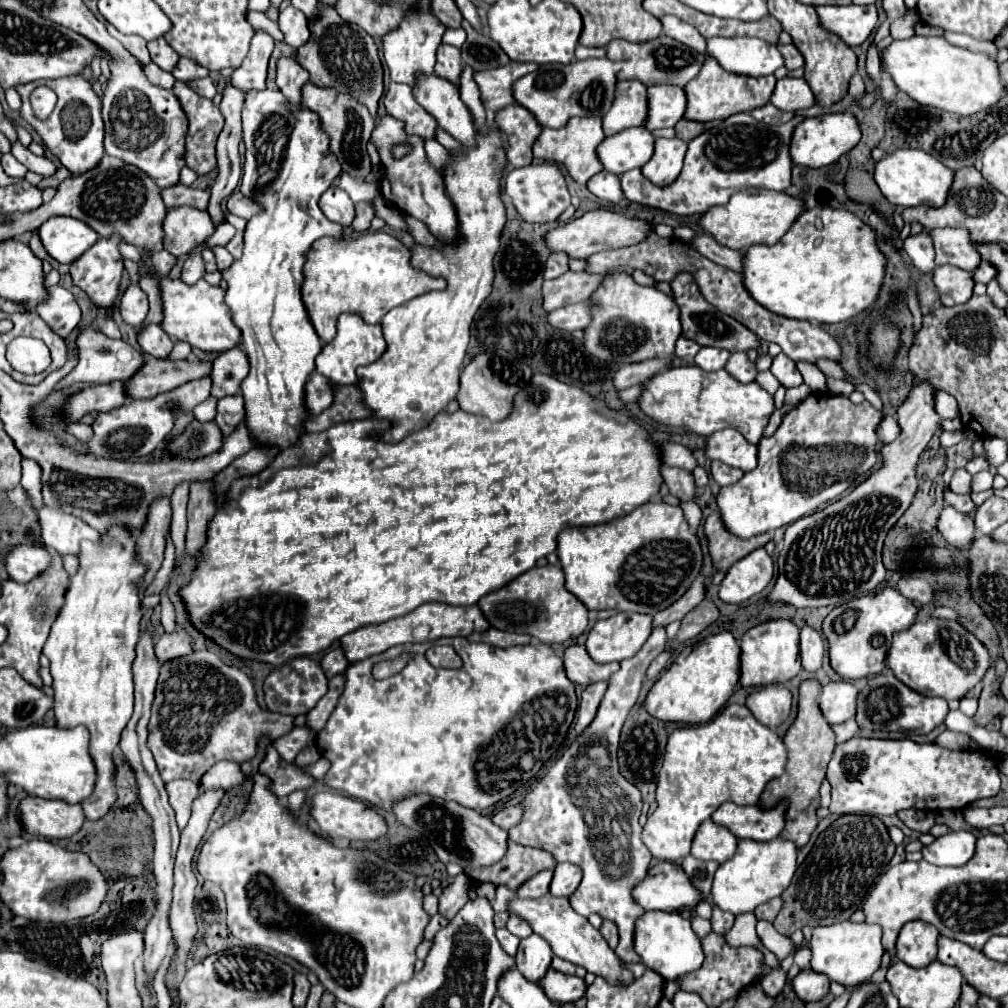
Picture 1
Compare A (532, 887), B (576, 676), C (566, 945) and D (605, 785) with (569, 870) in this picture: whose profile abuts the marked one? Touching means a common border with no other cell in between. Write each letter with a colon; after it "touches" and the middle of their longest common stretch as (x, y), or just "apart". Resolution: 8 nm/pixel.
A: touches (550, 880)
B: apart
C: touches (557, 896)
D: touches (581, 874)

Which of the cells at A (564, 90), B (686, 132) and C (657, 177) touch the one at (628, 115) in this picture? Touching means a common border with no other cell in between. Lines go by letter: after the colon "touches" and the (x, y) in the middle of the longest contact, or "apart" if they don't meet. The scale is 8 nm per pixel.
A: touches (612, 102)
B: apart
C: apart

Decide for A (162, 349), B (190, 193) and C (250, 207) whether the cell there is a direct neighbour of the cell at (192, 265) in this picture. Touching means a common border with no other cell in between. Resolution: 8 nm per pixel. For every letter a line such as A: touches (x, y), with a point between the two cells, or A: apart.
A: apart
B: apart
C: apart

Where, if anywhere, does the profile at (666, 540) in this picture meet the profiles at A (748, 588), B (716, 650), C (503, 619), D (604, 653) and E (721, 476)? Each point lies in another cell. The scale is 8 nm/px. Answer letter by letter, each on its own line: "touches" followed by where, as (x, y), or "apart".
A: apart
B: apart
C: touches (570, 591)
D: touches (635, 612)
E: apart

